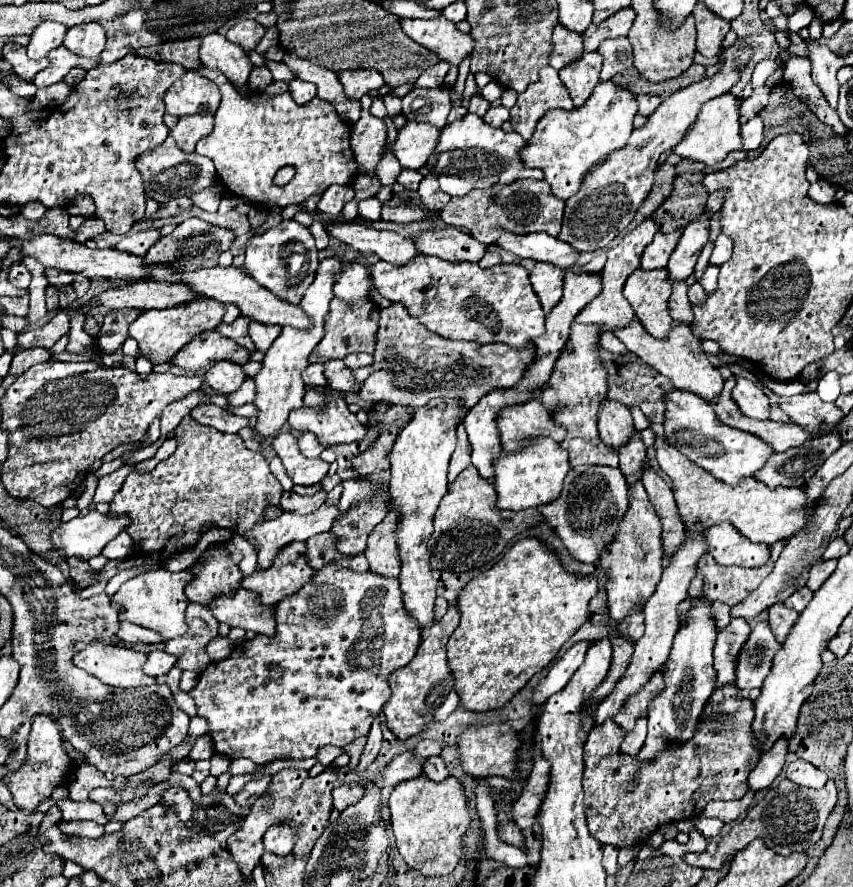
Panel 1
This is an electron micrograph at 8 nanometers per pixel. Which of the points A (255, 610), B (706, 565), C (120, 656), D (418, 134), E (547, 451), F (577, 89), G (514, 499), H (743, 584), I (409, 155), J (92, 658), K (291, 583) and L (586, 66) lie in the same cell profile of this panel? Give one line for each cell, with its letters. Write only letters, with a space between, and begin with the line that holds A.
A
B H
C J
D I
E G
F L
K

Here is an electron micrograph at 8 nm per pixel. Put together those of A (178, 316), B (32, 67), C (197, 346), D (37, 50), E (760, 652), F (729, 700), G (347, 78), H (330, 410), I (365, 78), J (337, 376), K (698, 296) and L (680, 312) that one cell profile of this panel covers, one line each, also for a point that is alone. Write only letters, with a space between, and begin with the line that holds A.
A
B
C
D
E
F
G I
H
J
K
L

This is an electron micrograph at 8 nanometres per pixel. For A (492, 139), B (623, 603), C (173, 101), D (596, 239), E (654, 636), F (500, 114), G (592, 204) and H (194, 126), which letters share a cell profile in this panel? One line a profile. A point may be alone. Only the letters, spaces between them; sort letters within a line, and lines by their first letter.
A
B
C
D G
E
F
H

